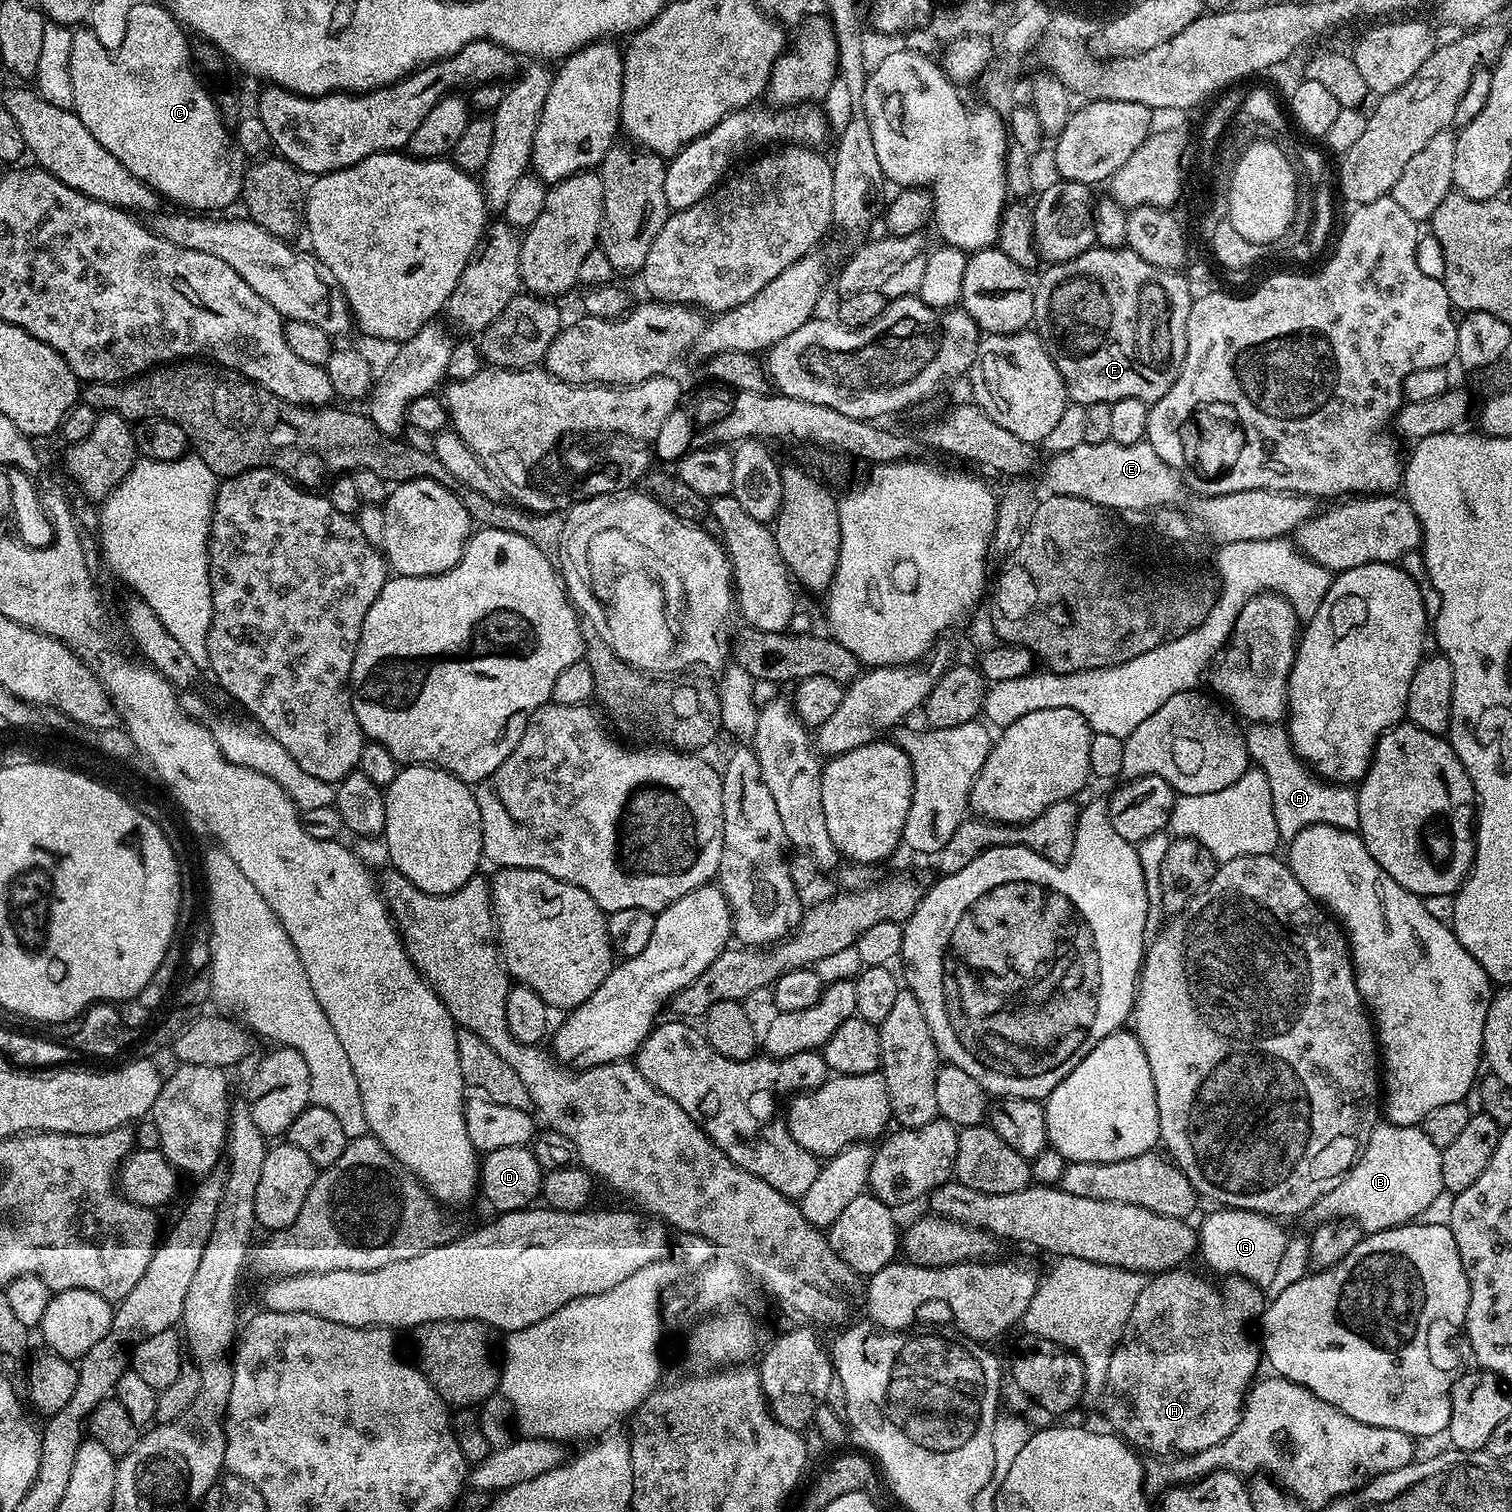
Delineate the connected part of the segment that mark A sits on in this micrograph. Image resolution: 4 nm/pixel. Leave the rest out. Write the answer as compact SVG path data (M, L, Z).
M1249 723L1243 731L1251 763L1260 768L1262 774L1266 774L1266 782L1270 782L1274 822L1278 822L1278 830L1285 841L1292 841L1304 828L1315 824L1359 829L1357 789L1317 775L1292 749L1287 727L1281 723Z

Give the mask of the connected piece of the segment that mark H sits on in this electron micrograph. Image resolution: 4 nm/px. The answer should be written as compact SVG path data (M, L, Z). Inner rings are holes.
M1184 1271L1161 1272L1153 1275L1145 1283L1142 1294L1138 1294L1138 1302L1134 1302L1134 1310L1130 1314L1127 1326L1124 1327L1124 1335L1120 1337L1119 1344L1112 1352L1108 1383L1104 1385L1104 1396L1107 1397L1107 1400L1109 1399L1108 1405L1104 1408L1104 1416L1112 1423L1111 1431L1131 1445L1133 1449L1139 1450L1141 1453L1152 1452L1148 1454L1156 1458L1168 1458L1173 1454L1191 1456L1193 1452L1210 1450L1210 1446L1218 1446L1226 1438L1230 1438L1234 1426L1238 1426L1240 1421L1240 1410L1244 1406L1244 1397L1248 1395L1257 1379L1256 1367L1262 1364L1261 1349L1258 1347L1257 1341L1256 1344L1252 1341L1248 1327L1251 1326L1252 1320L1259 1321L1263 1317L1266 1307L1265 1293L1246 1279L1228 1278L1225 1279L1225 1284L1219 1288L1218 1285L1211 1284L1210 1281L1203 1280L1202 1277L1195 1276L1192 1272Z

